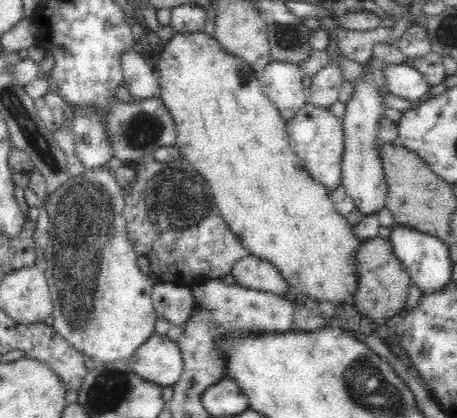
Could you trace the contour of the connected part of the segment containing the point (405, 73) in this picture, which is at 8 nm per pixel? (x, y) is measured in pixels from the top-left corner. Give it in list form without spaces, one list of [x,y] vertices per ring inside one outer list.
[[[390,64],[385,71],[386,87],[390,94],[413,105],[430,96],[433,82],[420,72],[417,65]]]

